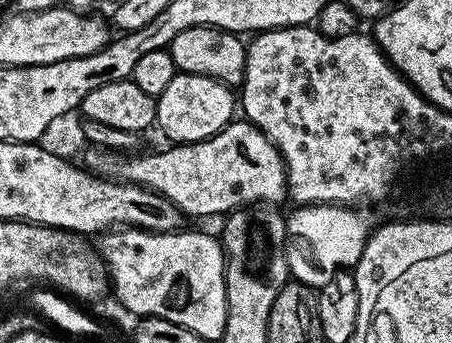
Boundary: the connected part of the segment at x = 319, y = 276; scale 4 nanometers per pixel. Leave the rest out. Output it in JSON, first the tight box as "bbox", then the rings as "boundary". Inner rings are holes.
{"bbox":[286,205,371,287],"boundary":[[[304,205],[295,208],[294,214],[286,217],[286,232],[291,238],[303,241],[310,248],[310,257],[314,261],[291,260],[290,276],[295,281],[311,287],[321,287],[329,283],[331,274],[335,270],[349,270],[358,264],[360,255],[364,251],[368,238],[371,236],[371,226],[366,226],[366,221],[349,205]]]}

